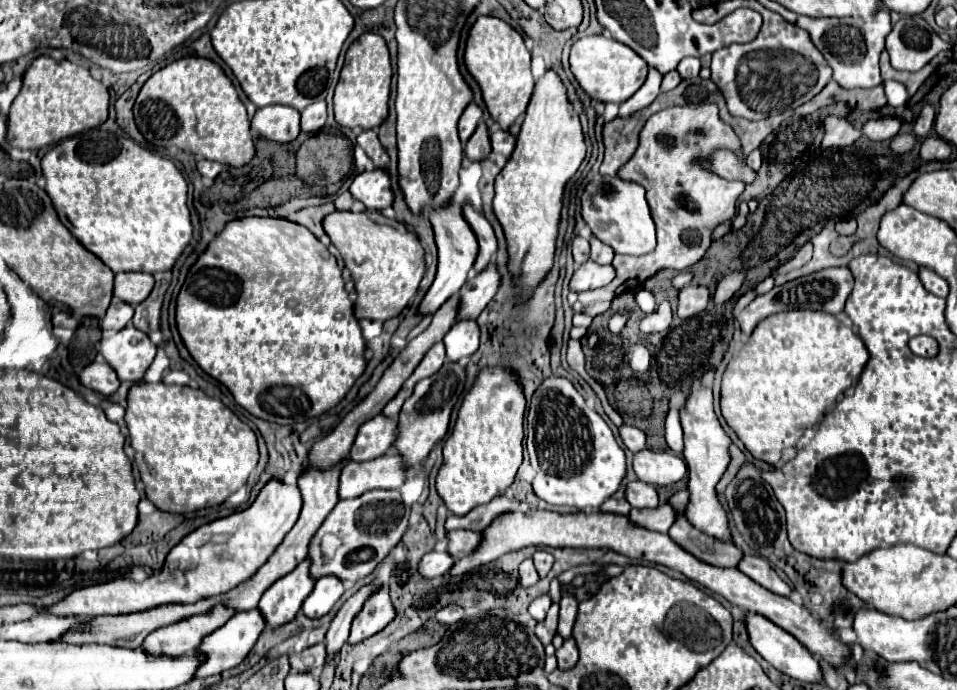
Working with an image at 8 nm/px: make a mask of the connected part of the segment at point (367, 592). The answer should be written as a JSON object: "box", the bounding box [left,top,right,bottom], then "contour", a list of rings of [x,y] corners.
{"box":[326,579,384,661],"contour":[[[380,579],[370,581],[368,585],[360,587],[360,589],[340,607],[340,611],[336,613],[336,617],[332,619],[332,623],[330,623],[328,631],[326,631],[326,661],[338,657],[342,645],[344,645],[346,639],[348,639],[352,619],[354,619],[356,613],[362,609],[364,601],[366,601],[370,595],[374,595],[382,585],[384,585],[384,583],[382,583]]]}

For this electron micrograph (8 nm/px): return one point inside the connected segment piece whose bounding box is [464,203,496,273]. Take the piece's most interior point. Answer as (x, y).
(483, 229)

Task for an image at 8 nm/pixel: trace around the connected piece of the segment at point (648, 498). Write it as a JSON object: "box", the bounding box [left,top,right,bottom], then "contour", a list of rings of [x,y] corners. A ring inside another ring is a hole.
{"box":[626,481,658,509],"contour":[[[642,481],[628,483],[626,499],[636,509],[656,509],[658,507],[658,493],[654,487],[644,485]]]}

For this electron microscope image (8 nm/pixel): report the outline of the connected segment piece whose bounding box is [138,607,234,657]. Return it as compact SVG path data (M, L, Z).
M216 607L212 613L206 613L202 617L188 617L188 621L178 621L176 625L168 625L162 629L156 629L156 633L150 633L138 649L144 653L152 653L154 657L180 657L188 655L196 649L196 643L220 625L232 617L232 609Z

